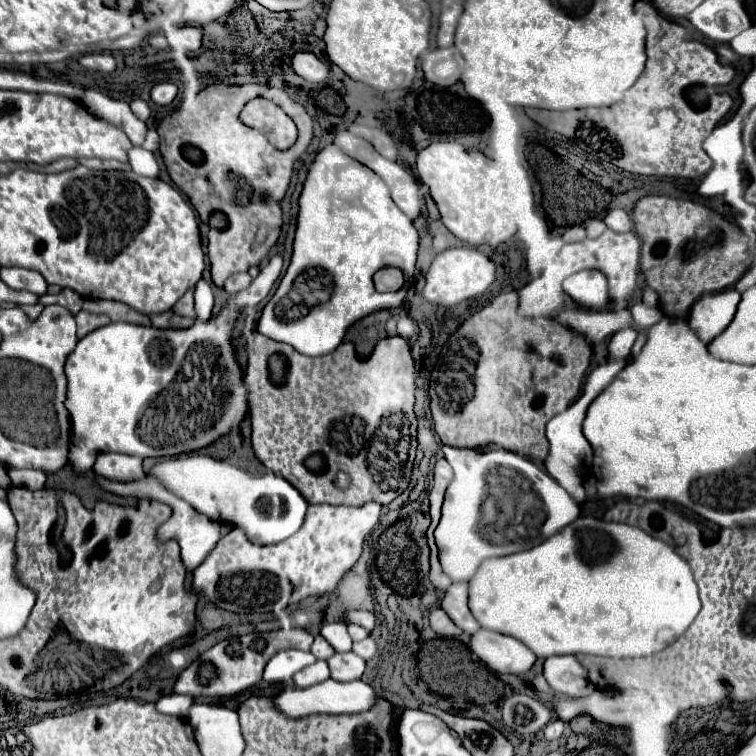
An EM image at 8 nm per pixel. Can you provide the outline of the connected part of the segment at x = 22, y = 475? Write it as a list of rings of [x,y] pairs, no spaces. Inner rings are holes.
[[[27,468],[27,470],[9,470],[9,478],[11,478],[13,486],[21,486],[21,488],[29,488],[29,490],[41,490],[45,480],[47,480],[47,474],[41,470]]]

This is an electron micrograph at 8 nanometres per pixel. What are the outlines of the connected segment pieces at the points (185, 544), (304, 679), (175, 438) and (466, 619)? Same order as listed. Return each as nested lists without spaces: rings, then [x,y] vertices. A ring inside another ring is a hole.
[[[179,498],[179,508],[173,508],[173,516],[159,528],[159,538],[175,538],[181,546],[181,560],[187,572],[195,570],[221,540],[217,522],[207,520],[201,512],[191,508]]]
[[[317,660],[315,664],[299,670],[299,672],[293,676],[293,686],[295,686],[295,688],[307,688],[307,686],[319,684],[319,682],[323,682],[323,680],[327,680],[327,678],[329,678],[327,662]]]
[[[279,254],[271,256],[267,264],[261,266],[259,276],[241,292],[235,294],[233,302],[221,312],[219,318],[207,322],[195,320],[187,330],[159,330],[153,326],[137,326],[129,322],[111,322],[89,332],[77,342],[77,348],[67,356],[65,376],[67,376],[67,400],[65,408],[69,410],[73,422],[73,434],[69,444],[69,462],[75,468],[73,472],[85,476],[83,472],[93,468],[97,454],[101,452],[121,452],[141,458],[151,456],[175,456],[189,450],[209,446],[225,432],[241,424],[245,412],[249,410],[247,390],[243,384],[241,368],[235,360],[231,346],[231,328],[237,316],[237,310],[259,304],[275,280],[281,274],[283,258]],[[187,356],[201,356],[201,370],[193,370],[193,376],[183,374],[183,362]]]
[[[463,582],[451,584],[441,600],[441,608],[455,622],[455,626],[459,626],[463,632],[471,634],[479,630],[477,620],[471,616],[471,610],[467,608],[467,584]]]

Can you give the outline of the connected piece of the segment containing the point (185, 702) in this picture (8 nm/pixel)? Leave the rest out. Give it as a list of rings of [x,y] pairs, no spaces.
[[[169,694],[169,696],[163,696],[159,698],[159,702],[155,704],[155,708],[163,714],[175,714],[175,716],[187,716],[189,708],[197,702],[197,698],[189,696],[189,694]]]

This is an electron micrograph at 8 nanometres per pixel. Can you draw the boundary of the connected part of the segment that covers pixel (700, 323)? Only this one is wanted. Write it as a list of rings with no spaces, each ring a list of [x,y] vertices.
[[[735,288],[703,294],[691,306],[687,324],[705,344],[709,344],[715,336],[719,336],[729,326],[729,322],[737,312],[739,300],[741,300],[741,294]]]

